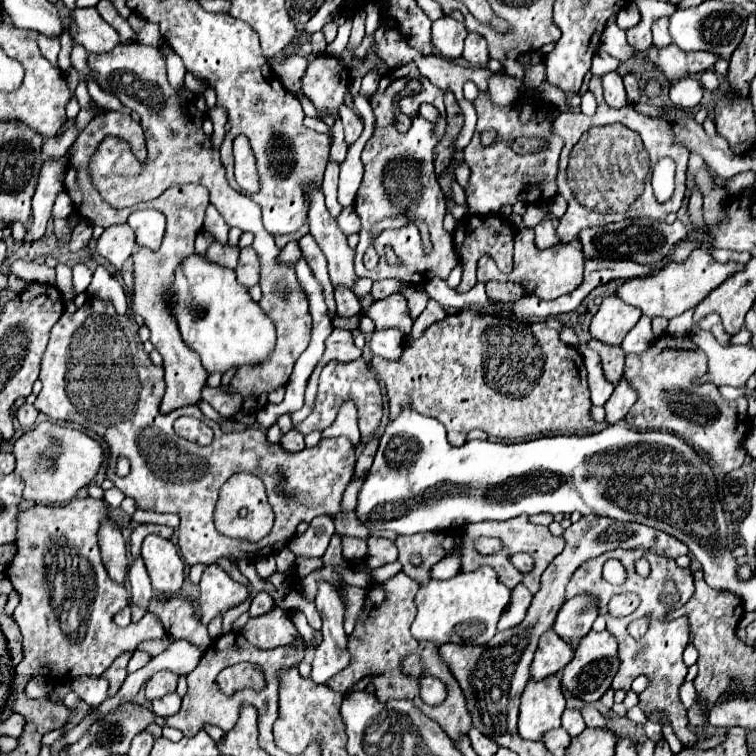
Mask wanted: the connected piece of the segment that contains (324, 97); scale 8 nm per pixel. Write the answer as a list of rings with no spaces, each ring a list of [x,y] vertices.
[[[320,55],[308,61],[302,85],[304,95],[314,103],[318,113],[322,113],[322,109],[338,113],[338,107],[344,103],[344,93],[348,91],[348,81],[348,69],[338,59]]]

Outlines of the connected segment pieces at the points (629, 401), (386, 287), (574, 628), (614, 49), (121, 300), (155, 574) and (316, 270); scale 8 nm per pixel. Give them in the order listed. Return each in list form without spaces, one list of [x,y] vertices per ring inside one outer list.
[[[622,377],[618,381],[618,387],[614,389],[614,393],[610,395],[608,403],[604,405],[604,409],[606,409],[606,423],[614,425],[614,423],[622,421],[626,417],[626,413],[630,411],[630,407],[636,403],[636,399],[638,399],[638,393],[628,385],[626,377]]]
[[[388,279],[388,281],[378,281],[378,283],[374,283],[370,295],[372,295],[374,301],[384,299],[384,297],[396,293],[396,291],[398,291],[398,285],[400,285],[400,281],[392,281],[392,279]]]
[[[584,593],[584,595],[578,595],[578,597],[574,597],[562,605],[552,629],[564,641],[582,639],[584,635],[588,635],[596,617],[598,617],[596,597]]]
[[[608,25],[604,29],[600,47],[604,51],[608,51],[610,55],[614,55],[616,59],[622,59],[622,61],[628,61],[628,59],[634,57],[634,51],[632,51],[632,47],[626,41],[626,33],[618,25]]]
[[[102,265],[96,267],[94,279],[92,279],[92,283],[90,283],[86,293],[92,295],[92,297],[100,297],[100,299],[112,301],[120,315],[128,313],[128,299],[126,299],[124,289],[120,287],[120,283]]]
[[[148,535],[142,543],[142,559],[156,593],[176,595],[184,579],[184,563],[172,541]]]
[[[304,235],[300,239],[300,249],[302,249],[302,255],[304,259],[308,261],[314,277],[320,281],[320,285],[324,287],[324,295],[326,295],[326,305],[328,305],[328,311],[330,311],[330,317],[336,315],[336,303],[334,303],[334,287],[328,279],[328,269],[326,269],[326,257],[324,253],[320,251],[320,247],[314,243],[314,237],[310,235]]]

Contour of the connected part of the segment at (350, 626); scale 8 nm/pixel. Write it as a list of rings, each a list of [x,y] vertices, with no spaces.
[[[346,587],[344,589],[344,631],[352,633],[354,631],[354,619],[358,617],[358,611],[362,611],[364,607],[364,595],[366,591],[360,587]]]

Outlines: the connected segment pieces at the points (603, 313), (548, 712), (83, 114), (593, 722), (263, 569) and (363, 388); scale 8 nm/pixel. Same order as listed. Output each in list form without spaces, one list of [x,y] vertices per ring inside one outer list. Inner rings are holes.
[[[610,295],[602,301],[598,313],[594,315],[590,333],[594,339],[602,343],[620,345],[624,335],[638,323],[640,317],[642,317],[642,311],[626,305],[620,297]]]
[[[550,675],[542,681],[528,681],[520,697],[520,737],[540,741],[542,733],[560,727],[560,717],[564,709],[566,699],[556,675]]]
[[[81,80],[79,82],[75,95],[80,106],[80,112],[75,119],[75,123],[79,132],[81,132],[94,117],[95,103],[88,93],[85,81]]]
[[[584,705],[580,713],[582,713],[582,717],[584,717],[584,721],[586,721],[588,727],[594,727],[594,729],[604,729],[606,727],[604,715],[594,705]]]
[[[273,555],[258,560],[259,562],[255,563],[255,568],[260,577],[270,578],[277,571],[276,561]]]
[[[360,357],[354,359],[350,363],[338,363],[338,361],[330,361],[322,373],[320,373],[320,385],[318,385],[318,395],[314,401],[314,409],[312,413],[298,425],[298,431],[302,431],[302,435],[308,435],[310,431],[324,431],[326,427],[330,427],[338,415],[338,407],[344,399],[354,399],[356,407],[358,407],[358,423],[360,423],[360,433],[362,437],[370,439],[376,431],[376,427],[380,425],[382,419],[382,387],[376,379],[376,375],[372,373],[370,365]]]

